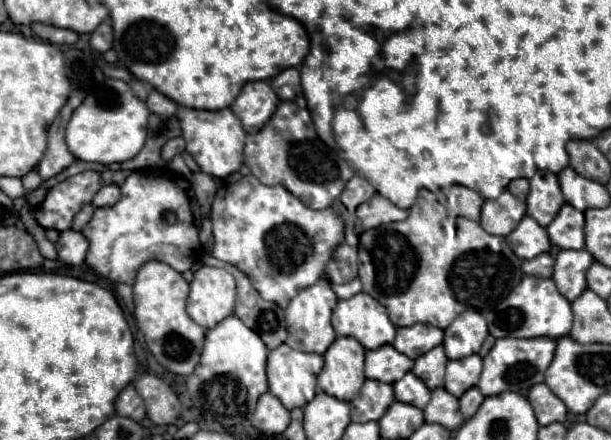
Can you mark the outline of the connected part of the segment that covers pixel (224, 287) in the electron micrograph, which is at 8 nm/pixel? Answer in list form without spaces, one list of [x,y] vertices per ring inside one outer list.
[[[200,266],[190,282],[188,314],[196,324],[212,328],[234,312],[234,298],[236,282],[228,270]]]

